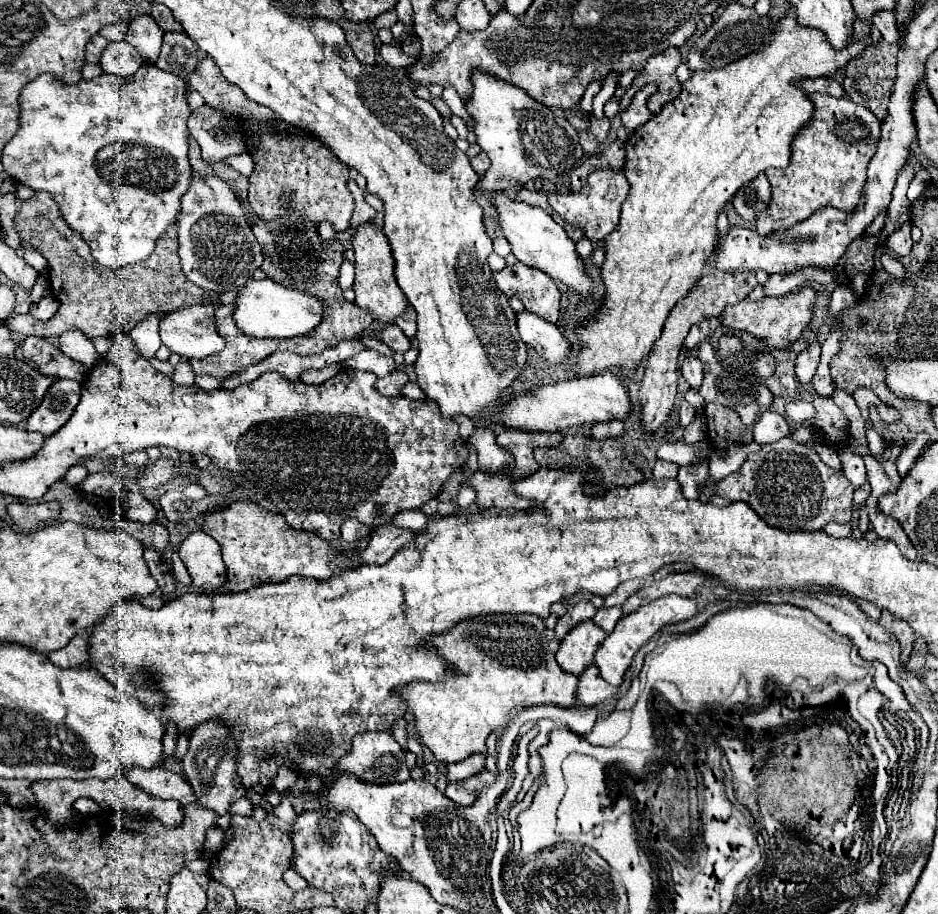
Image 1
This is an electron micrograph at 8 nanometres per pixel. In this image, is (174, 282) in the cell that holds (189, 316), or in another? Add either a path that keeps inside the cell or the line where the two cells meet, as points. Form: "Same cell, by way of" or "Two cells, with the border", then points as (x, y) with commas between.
Two cells, with the border (161, 314), (171, 313), (177, 311), (178, 309), (183, 309), (184, 307), (191, 307), (192, 305), (208, 305), (215, 303)

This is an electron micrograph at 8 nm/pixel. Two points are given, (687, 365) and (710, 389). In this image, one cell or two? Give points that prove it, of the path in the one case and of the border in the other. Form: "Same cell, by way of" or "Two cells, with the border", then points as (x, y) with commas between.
Two cells, with the border (694, 353), (695, 356), (698, 356), (698, 359), (700, 359), (700, 361), (702, 362), (704, 374), (702, 384), (700, 385), (700, 388), (698, 390)

